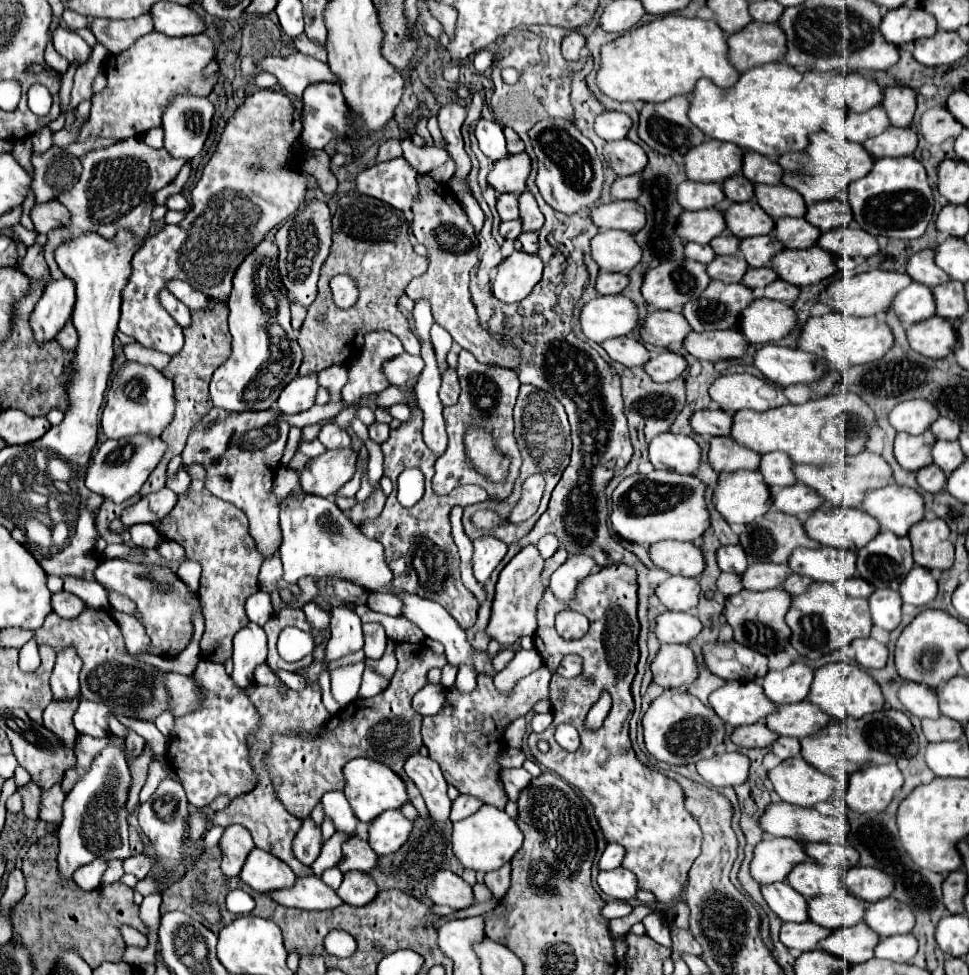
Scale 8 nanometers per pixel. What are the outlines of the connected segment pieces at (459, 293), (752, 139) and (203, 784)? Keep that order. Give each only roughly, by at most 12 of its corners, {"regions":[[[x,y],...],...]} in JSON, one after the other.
{"regions":[[[419,176],[411,230],[429,270],[407,296],[431,302],[461,348],[517,369],[489,342],[469,294],[479,242],[449,184]],[[789,64],[727,90],[701,78],[689,118],[771,160],[809,146],[823,102]],[[201,660],[203,700],[175,718],[167,758],[189,804],[255,788],[249,736],[261,716]]]}

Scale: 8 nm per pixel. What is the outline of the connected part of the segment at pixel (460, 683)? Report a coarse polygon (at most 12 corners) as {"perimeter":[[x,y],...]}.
{"perimeter":[[462,664],[457,674],[457,688],[471,692],[475,688],[474,667]]}

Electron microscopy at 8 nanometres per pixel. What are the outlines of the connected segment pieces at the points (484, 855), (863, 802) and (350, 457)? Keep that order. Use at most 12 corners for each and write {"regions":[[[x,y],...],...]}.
{"regions":[[[483,804],[453,824],[465,868],[497,870],[523,844],[505,814]],[[897,764],[851,774],[847,804],[883,812],[903,786]],[[327,450],[307,464],[307,494],[331,496],[353,478],[357,454]]]}

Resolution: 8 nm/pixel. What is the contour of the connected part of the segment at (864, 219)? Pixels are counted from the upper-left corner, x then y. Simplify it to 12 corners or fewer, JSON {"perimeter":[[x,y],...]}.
{"perimeter":[[913,156],[875,160],[851,182],[869,234],[923,236],[935,198]]}

